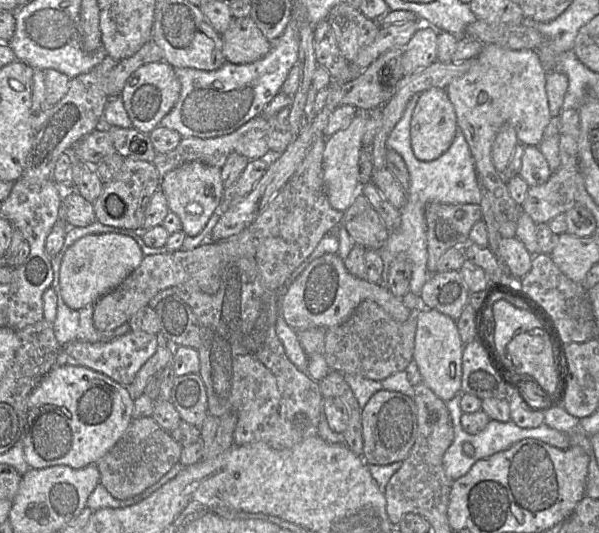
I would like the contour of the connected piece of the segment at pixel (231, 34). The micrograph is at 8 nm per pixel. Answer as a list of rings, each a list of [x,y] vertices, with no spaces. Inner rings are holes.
[[[249,16],[233,18],[227,30],[221,34],[221,39],[225,60],[237,65],[260,60],[271,48],[271,41]]]

